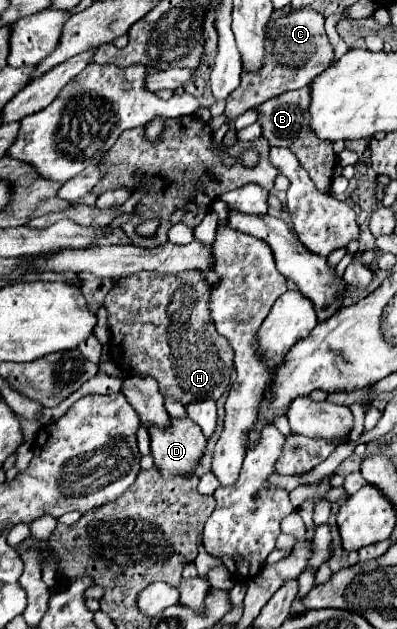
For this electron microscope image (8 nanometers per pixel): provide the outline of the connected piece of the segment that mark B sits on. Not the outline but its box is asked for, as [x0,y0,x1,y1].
[254,87,336,193]

